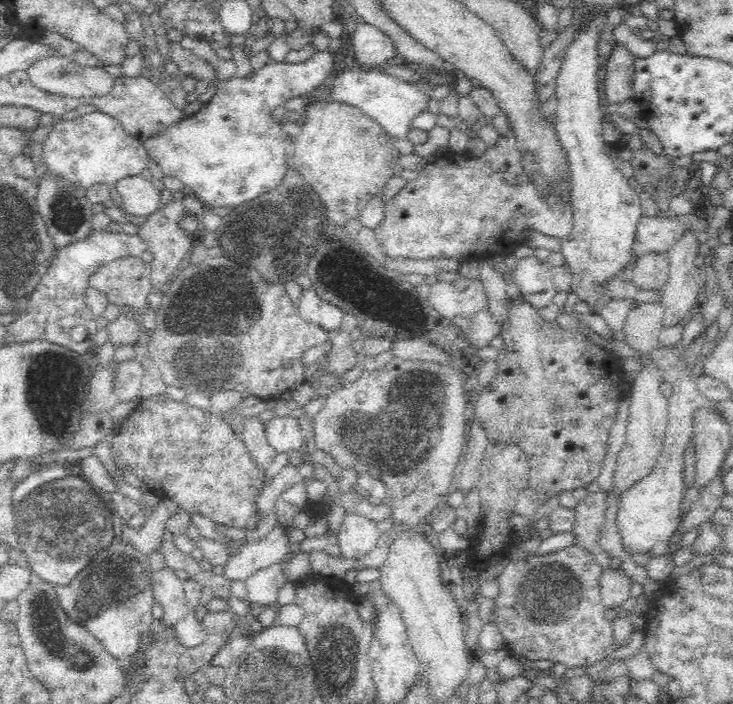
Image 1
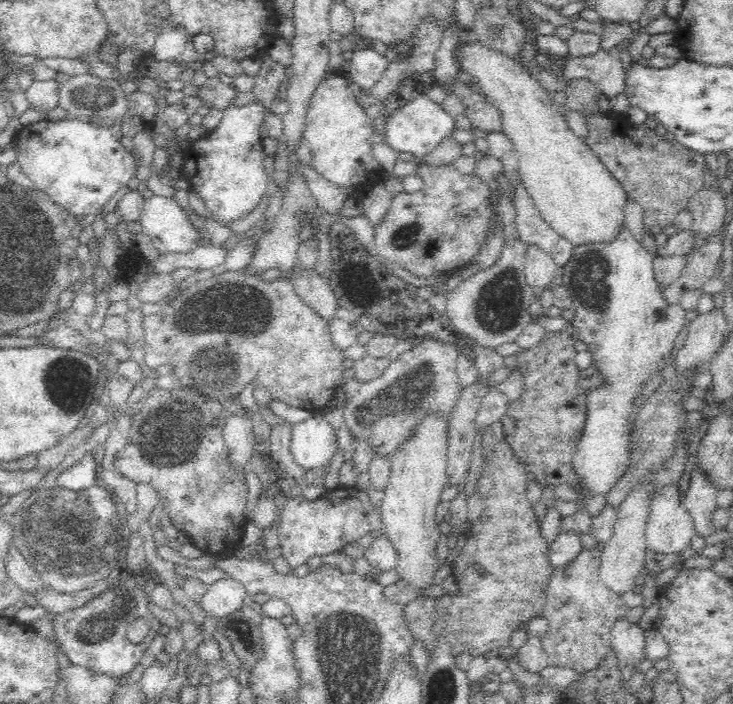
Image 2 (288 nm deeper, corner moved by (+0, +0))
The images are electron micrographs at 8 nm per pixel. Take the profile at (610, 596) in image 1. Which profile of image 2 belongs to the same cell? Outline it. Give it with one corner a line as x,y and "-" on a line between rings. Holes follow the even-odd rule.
616,616
610,628
612,644
618,654
618,666
622,672
622,682
626,684
634,674
640,660
644,660
644,628
640,624
634,624
628,616

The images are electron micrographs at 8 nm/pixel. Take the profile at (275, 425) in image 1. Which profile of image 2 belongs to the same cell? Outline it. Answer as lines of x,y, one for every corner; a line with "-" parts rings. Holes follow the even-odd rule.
314,414
304,422
290,424
290,432
288,446
296,464
304,466
306,470
324,468
330,464
338,436
322,416

